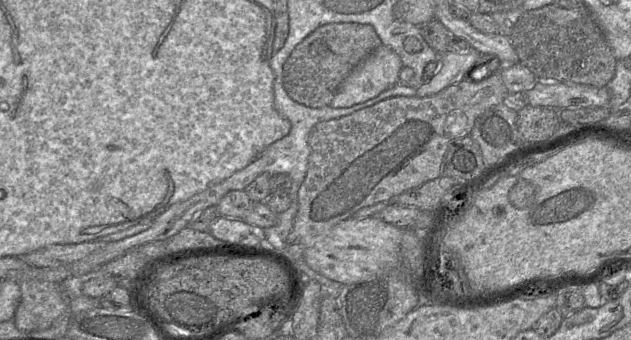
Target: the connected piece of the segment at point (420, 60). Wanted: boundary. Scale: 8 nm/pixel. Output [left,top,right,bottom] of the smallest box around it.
[397,41,439,88]

